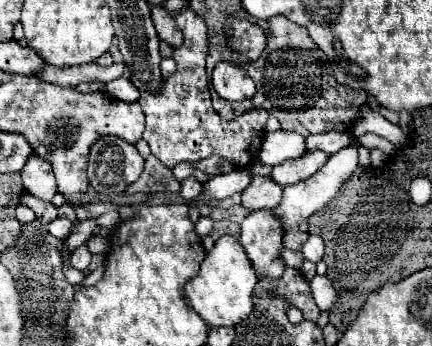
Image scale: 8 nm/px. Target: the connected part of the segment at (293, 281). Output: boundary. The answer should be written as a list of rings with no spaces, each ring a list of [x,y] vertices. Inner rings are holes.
[[[285,266],[283,276],[273,280],[273,290],[275,290],[275,294],[279,294],[279,298],[283,298],[291,306],[299,308],[303,312],[305,320],[311,320],[311,322],[317,320],[319,308],[311,296],[309,282],[303,278],[303,274],[297,268]]]

